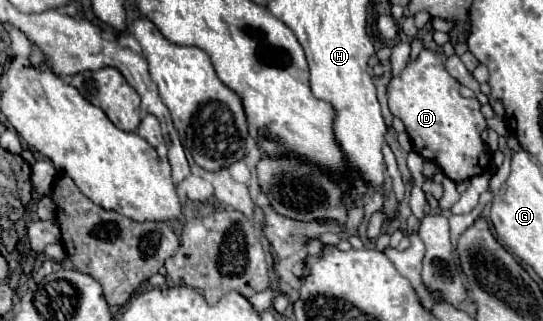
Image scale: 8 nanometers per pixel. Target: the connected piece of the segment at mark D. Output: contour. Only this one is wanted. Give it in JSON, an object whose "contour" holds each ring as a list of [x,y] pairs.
{"contour":[[[424,49],[414,63],[408,63],[398,77],[388,85],[388,105],[392,115],[400,117],[414,143],[414,151],[436,163],[452,181],[466,181],[490,169],[490,153],[486,151],[480,133],[486,129],[486,119],[480,113],[478,99],[464,99],[458,93],[460,83],[444,69],[446,57]]]}

